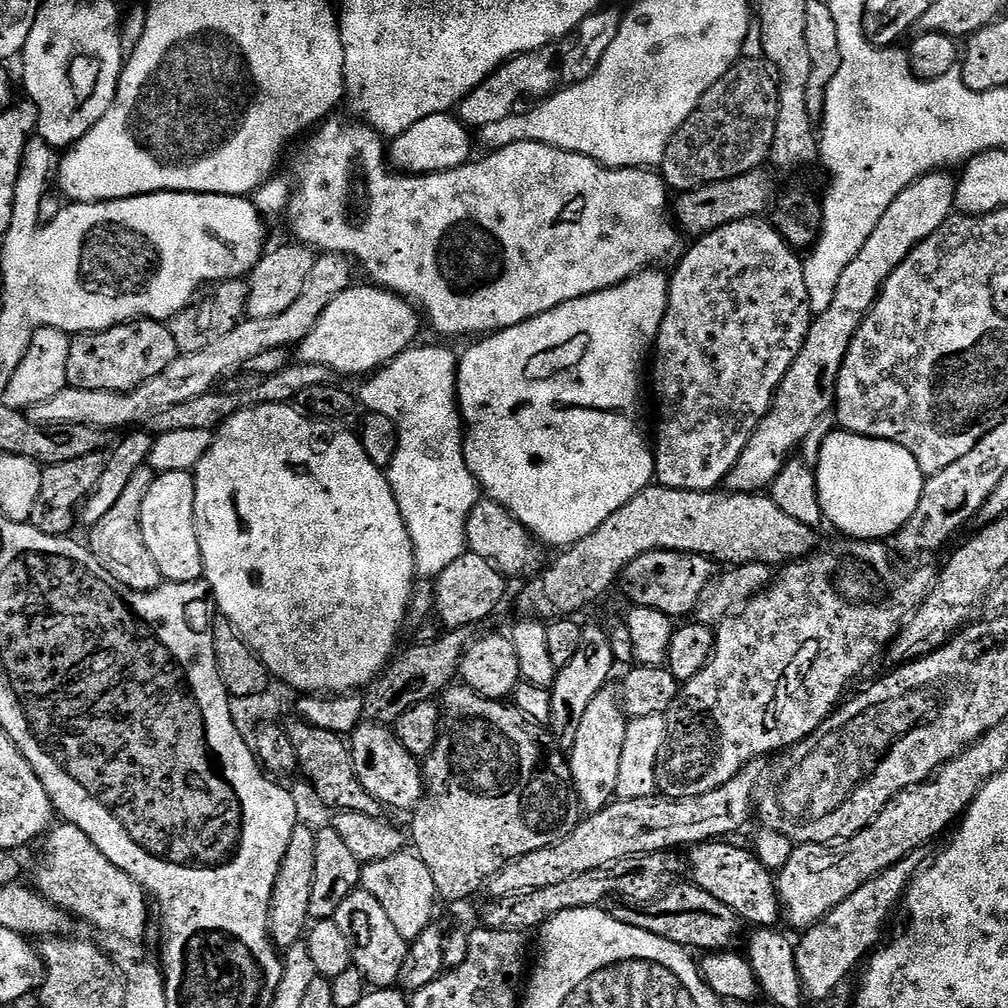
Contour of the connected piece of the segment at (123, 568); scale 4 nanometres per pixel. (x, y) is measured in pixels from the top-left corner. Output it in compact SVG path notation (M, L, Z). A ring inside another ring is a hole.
M147 466L139 468L134 478L126 482L126 488L119 495L118 502L107 512L106 518L102 518L102 522L98 522L90 529L89 536L92 537L86 540L87 547L98 558L100 565L110 570L110 574L114 574L118 582L130 586L130 590L135 592L149 592L160 587L162 583L158 566L154 566L154 557L150 555L150 550L146 550L146 542L142 542L140 529L142 498L146 490L150 490L153 475L151 468Z

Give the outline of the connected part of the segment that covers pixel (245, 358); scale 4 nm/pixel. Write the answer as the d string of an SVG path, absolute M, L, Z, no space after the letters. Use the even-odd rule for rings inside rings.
M343 254L321 255L314 270L310 270L310 278L306 278L306 286L302 286L302 294L298 294L298 298L288 310L282 310L282 314L274 314L274 318L241 320L234 330L230 330L230 334L222 334L218 342L210 342L210 346L197 352L177 355L176 360L162 370L162 374L154 374L150 382L142 382L142 386L129 392L65 387L48 401L27 409L26 414L36 424L81 424L101 430L147 425L148 420L159 411L213 391L229 373L258 358L258 354L266 354L266 350L275 348L287 349L288 344L299 345L314 328L318 318L322 318L322 310L326 310L326 306L338 298L338 294L353 287L352 268L353 261Z

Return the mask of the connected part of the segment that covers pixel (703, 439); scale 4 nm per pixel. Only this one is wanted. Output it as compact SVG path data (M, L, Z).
M764 218L739 220L730 222L726 226L718 226L710 234L699 237L696 244L687 249L680 257L676 268L670 272L668 282L668 305L662 318L662 326L656 335L654 345L654 359L651 361L652 388L656 391L656 440L654 436L654 455L656 458L655 483L664 488L674 490L690 490L691 492L710 492L719 489L727 481L732 468L738 462L742 450L750 442L754 430L762 422L762 418L772 408L772 399L776 397L778 386L782 378L786 378L786 370L798 358L808 333L808 327L813 322L813 314L808 305L806 294L806 278L804 277L804 261L798 255L797 249L789 244L778 234L771 222Z

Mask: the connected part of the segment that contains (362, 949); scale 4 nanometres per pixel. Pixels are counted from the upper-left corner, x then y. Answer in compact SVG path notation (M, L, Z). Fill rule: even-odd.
M363 890L351 892L338 906L334 919L352 948L352 964L364 975L365 981L380 990L391 989L409 959L410 944L394 930L394 922L390 922L386 910L382 910L378 898Z

